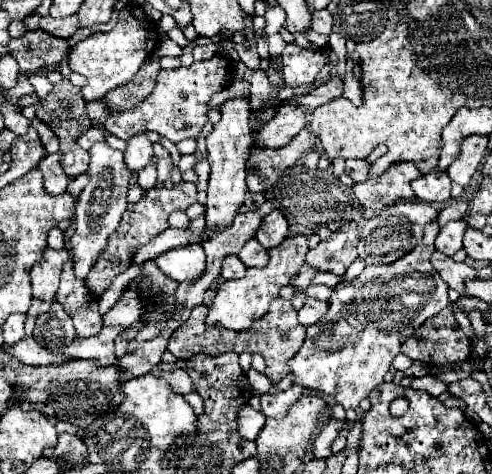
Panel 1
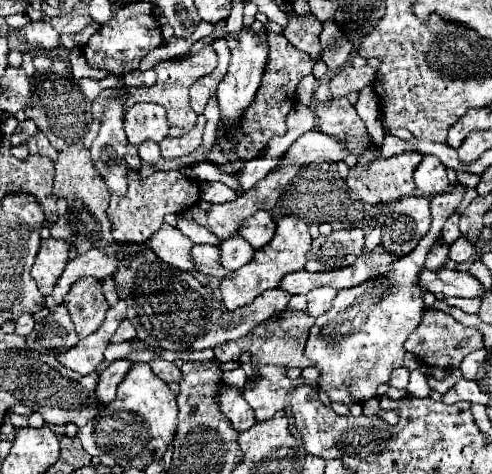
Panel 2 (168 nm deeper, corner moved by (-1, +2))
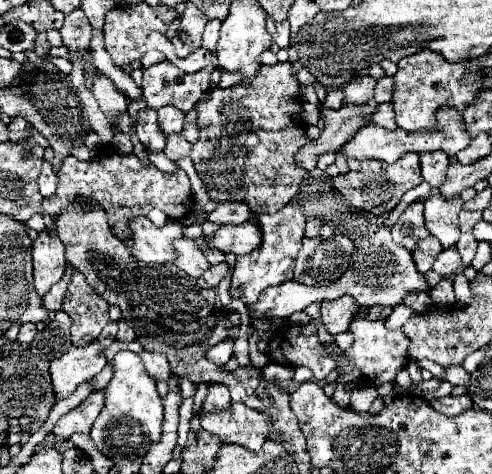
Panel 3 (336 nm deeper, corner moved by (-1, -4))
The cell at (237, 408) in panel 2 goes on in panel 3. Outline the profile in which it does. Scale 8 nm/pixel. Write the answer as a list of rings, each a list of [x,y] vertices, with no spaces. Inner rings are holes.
[[[212,384],[202,404],[202,410],[206,412],[212,412],[214,408],[230,408],[230,394],[228,394],[228,388],[222,384]]]

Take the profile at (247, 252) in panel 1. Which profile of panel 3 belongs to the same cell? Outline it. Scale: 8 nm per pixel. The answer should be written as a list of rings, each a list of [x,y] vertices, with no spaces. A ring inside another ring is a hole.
[[[220,262],[220,264],[210,266],[210,268],[202,274],[202,278],[206,280],[206,284],[208,284],[210,288],[214,288],[214,286],[220,284],[220,280],[222,280],[230,270],[232,270],[232,268],[230,268],[226,262]]]

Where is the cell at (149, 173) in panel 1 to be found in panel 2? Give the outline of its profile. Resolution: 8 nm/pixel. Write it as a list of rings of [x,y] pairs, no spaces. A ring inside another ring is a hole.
[[[152,140],[142,142],[142,144],[138,146],[138,152],[140,152],[140,158],[142,158],[144,162],[158,162],[158,160],[160,160],[160,148],[158,148],[158,144],[152,142]]]

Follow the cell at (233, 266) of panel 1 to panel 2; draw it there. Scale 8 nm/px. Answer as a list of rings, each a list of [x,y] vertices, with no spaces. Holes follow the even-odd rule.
[[[206,244],[194,246],[190,254],[192,254],[194,268],[202,274],[216,276],[216,278],[228,278],[232,274],[228,270],[222,270],[222,266],[218,266],[218,254],[220,254],[218,246],[206,246]]]

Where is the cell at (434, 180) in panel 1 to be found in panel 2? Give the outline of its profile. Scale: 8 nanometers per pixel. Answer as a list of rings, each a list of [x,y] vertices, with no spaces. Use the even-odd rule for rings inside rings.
[[[424,156],[422,164],[414,172],[414,182],[422,194],[442,194],[450,188],[446,166],[436,156]]]

